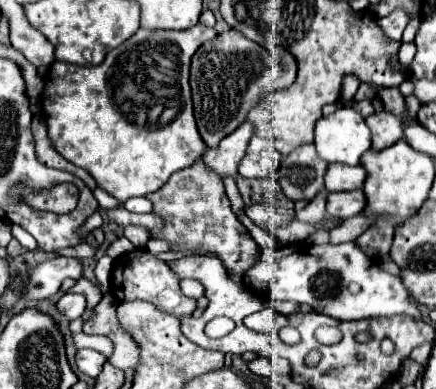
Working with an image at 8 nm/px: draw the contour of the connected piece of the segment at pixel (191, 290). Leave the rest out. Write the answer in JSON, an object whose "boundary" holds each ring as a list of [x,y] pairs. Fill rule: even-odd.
{"boundary":[[[187,278],[181,280],[181,290],[183,290],[185,296],[191,296],[195,300],[199,300],[205,294],[205,288],[199,280],[187,280]]]}

